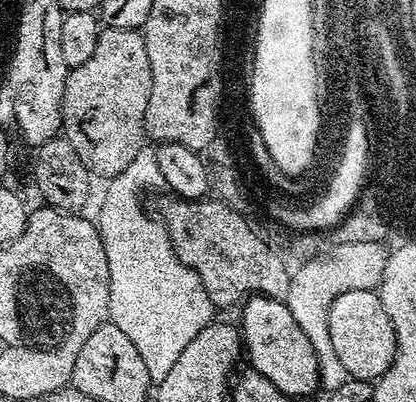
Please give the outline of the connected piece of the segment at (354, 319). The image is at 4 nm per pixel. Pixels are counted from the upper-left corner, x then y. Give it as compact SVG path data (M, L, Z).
M375 289L345 291L345 295L337 295L329 311L329 329L333 347L341 363L345 363L348 378L355 380L356 377L359 381L371 383L382 377L383 372L393 363L397 339L393 323Z

